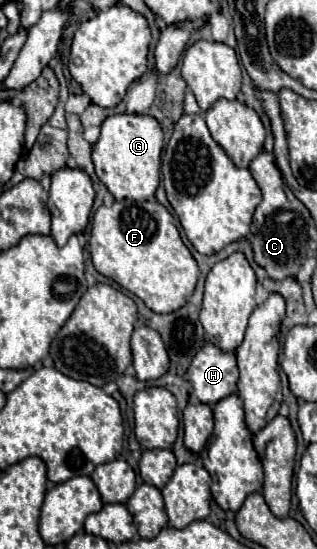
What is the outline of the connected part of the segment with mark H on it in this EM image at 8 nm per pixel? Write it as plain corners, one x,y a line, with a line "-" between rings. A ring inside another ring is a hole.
207,343
191,361
187,379
195,397
205,405
217,405
221,399
237,393
239,371
233,353
223,353

